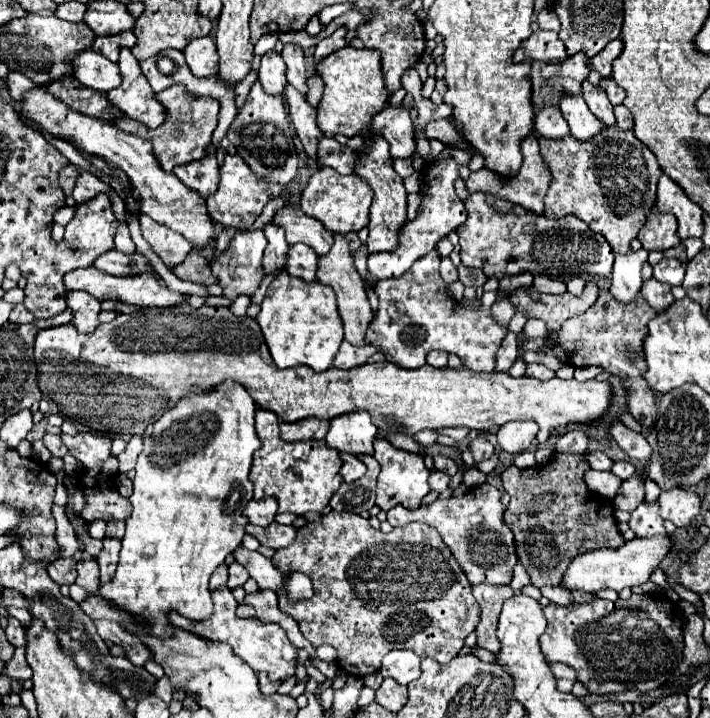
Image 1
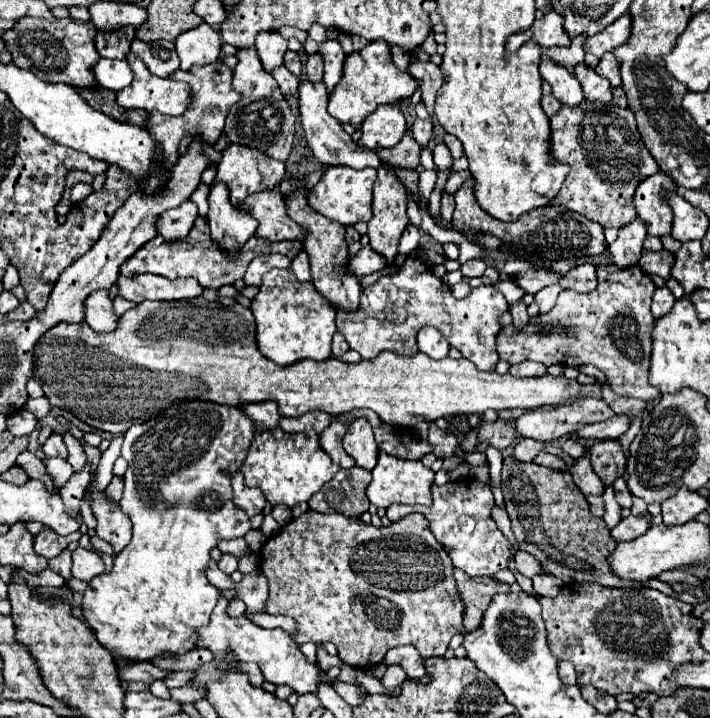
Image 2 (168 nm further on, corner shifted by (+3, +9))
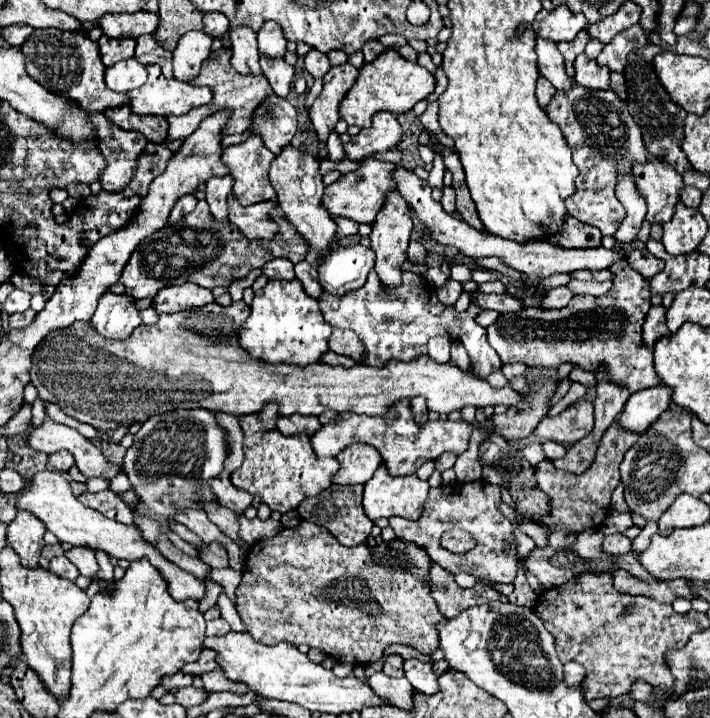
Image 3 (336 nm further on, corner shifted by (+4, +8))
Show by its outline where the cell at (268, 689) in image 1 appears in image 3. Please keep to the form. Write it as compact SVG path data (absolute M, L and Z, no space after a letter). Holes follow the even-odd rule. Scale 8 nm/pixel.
M218 667L210 673L204 673L200 675L202 681L204 681L204 689L206 691L230 691L230 693L236 693L236 695L244 695L248 689L244 689L244 685L236 685L232 683L230 679L226 679L226 673Z

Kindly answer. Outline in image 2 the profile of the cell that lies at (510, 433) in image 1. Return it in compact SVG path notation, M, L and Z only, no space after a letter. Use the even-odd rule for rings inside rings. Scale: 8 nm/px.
M581 398L559 408L527 410L515 420L515 432L523 438L535 438L539 442L553 442L565 434L573 434L585 424L603 422L615 416L615 412L597 398Z

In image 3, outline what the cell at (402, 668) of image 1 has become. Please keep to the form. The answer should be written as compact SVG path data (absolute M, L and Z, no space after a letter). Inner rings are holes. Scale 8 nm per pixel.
M406 659L404 673L406 673L406 679L410 681L410 685L414 687L414 691L426 693L426 695L434 695L440 691L438 677L434 675L430 663L424 663L420 659Z

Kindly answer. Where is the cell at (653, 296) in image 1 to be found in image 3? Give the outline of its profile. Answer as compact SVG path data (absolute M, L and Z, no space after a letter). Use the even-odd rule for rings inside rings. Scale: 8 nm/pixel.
M658 305L658 307L652 307L650 313L646 315L642 337L644 337L644 345L648 349L652 349L658 339L668 337L668 327L666 327L666 321L664 321L664 313L666 313L666 309L662 305Z

